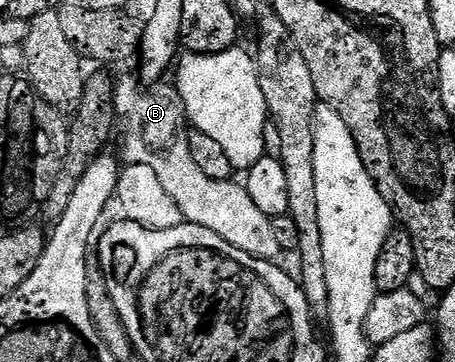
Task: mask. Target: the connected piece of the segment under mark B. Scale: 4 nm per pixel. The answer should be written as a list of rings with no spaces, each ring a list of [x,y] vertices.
[[[124,76],[114,84],[118,132],[119,135],[120,132],[124,135],[120,140],[121,153],[119,152],[123,163],[150,166],[150,170],[158,174],[166,194],[170,194],[170,198],[178,202],[178,210],[182,210],[187,223],[214,230],[218,238],[230,242],[230,246],[254,258],[275,261],[281,251],[274,238],[272,218],[262,214],[254,206],[245,185],[240,182],[234,184],[231,179],[215,181],[198,170],[190,152],[188,115],[180,91],[171,83],[164,84],[165,82],[140,88],[141,81],[137,80],[132,76]]]

